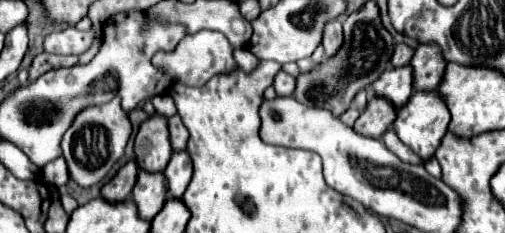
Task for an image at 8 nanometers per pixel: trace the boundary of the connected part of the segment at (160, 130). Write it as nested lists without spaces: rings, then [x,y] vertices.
[[[152,115],[148,121],[140,125],[140,131],[134,141],[134,155],[142,171],[158,173],[166,169],[172,155],[166,117]]]

